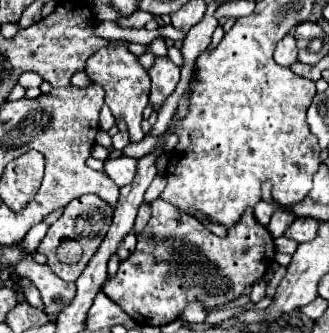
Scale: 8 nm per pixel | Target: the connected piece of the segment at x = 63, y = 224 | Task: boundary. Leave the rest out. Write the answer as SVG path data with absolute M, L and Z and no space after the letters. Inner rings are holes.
M81 196L81 198L73 200L73 202L69 202L69 204L65 206L63 216L61 216L55 224L49 226L47 236L45 236L45 238L41 240L41 244L39 244L39 252L47 256L47 266L49 266L59 278L63 278L63 280L67 280L67 282L75 282L75 280L79 278L79 274L83 272L83 268L87 266L87 262L89 262L89 260L93 258L93 254L97 252L99 244L103 242L103 238L105 238L105 234L107 234L107 230L109 230L111 218L113 218L113 210L111 210L103 200L97 200L97 196ZM67 238L77 240L77 242L83 246L83 258L81 258L77 264L61 264L61 262L57 260L57 248L59 248L59 244L61 244L63 240L67 240Z

